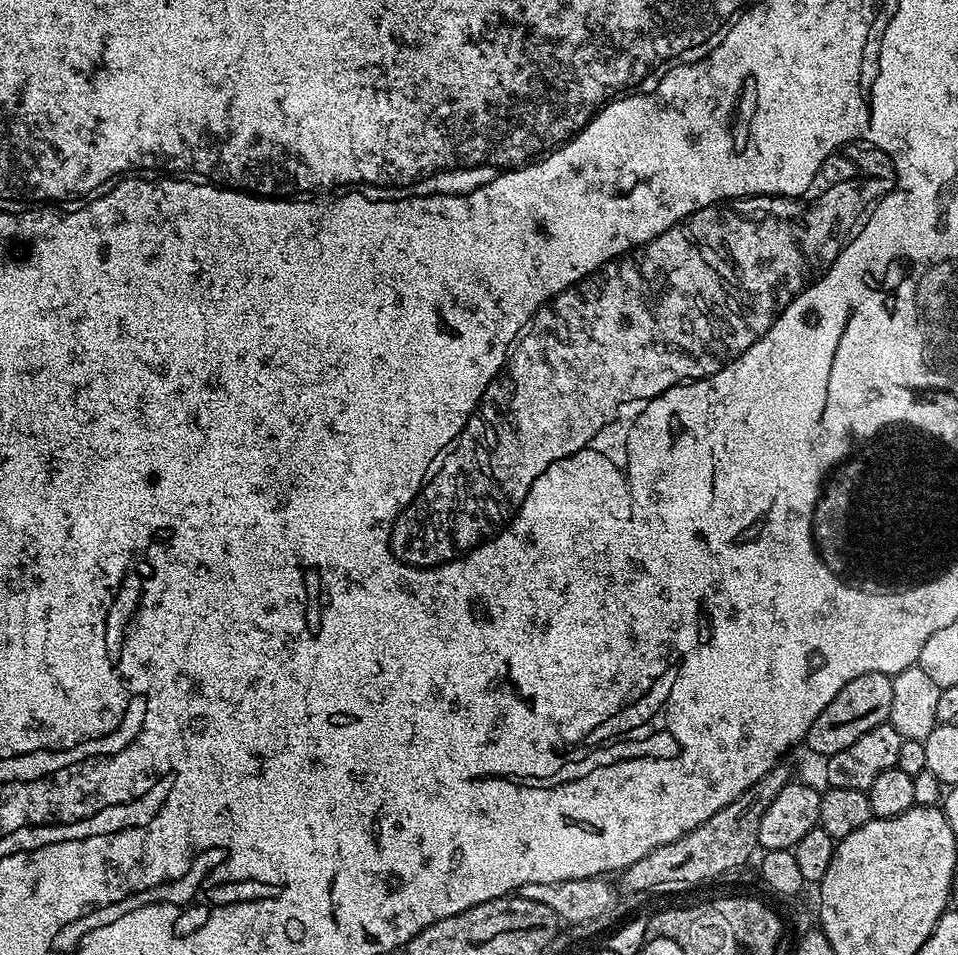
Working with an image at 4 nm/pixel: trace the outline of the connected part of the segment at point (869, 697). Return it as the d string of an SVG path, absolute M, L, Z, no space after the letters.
M858 674L858 678L850 678L838 694L814 718L806 737L806 748L810 751L817 751L826 757L838 754L838 750L846 750L857 738L862 738L866 730L874 730L874 726L889 723L891 707L893 705L893 677L886 674Z

